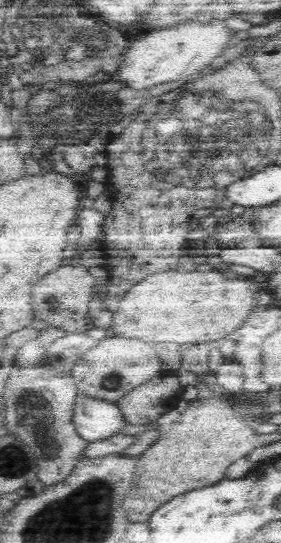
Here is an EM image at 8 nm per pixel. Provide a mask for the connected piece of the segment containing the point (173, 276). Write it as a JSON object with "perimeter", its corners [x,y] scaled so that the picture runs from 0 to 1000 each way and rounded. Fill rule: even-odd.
{"perimeter":[[[566,497],[552,505],[523,506],[516,516],[488,519],[480,527],[466,527],[445,541],[423,549],[427,556],[409,567],[409,575],[395,576],[395,600],[363,606],[338,600],[320,600],[299,611],[285,611],[288,619],[302,622],[324,622],[324,626],[345,626],[345,634],[388,619],[416,619],[416,622],[473,622],[473,626],[509,626],[509,634],[530,634],[537,637],[537,648],[552,648],[552,659],[566,663],[566,685],[591,681],[616,681],[626,685],[651,685],[644,681],[644,663],[651,663],[651,648],[687,641],[687,637],[708,637],[708,634],[730,634],[737,637],[737,683],[701,685],[701,691],[687,692],[687,707],[705,715],[708,733],[744,733],[758,726],[754,709],[772,705],[765,696],[772,678],[797,669],[804,661],[815,661],[829,654],[836,643],[836,632],[822,626],[808,626],[801,619],[815,611],[829,611],[879,582],[879,575],[915,564],[907,560],[907,549],[900,541],[918,538],[915,523],[907,519],[872,519],[872,516],[808,516],[794,505],[779,501],[630,501],[630,497]]]}

